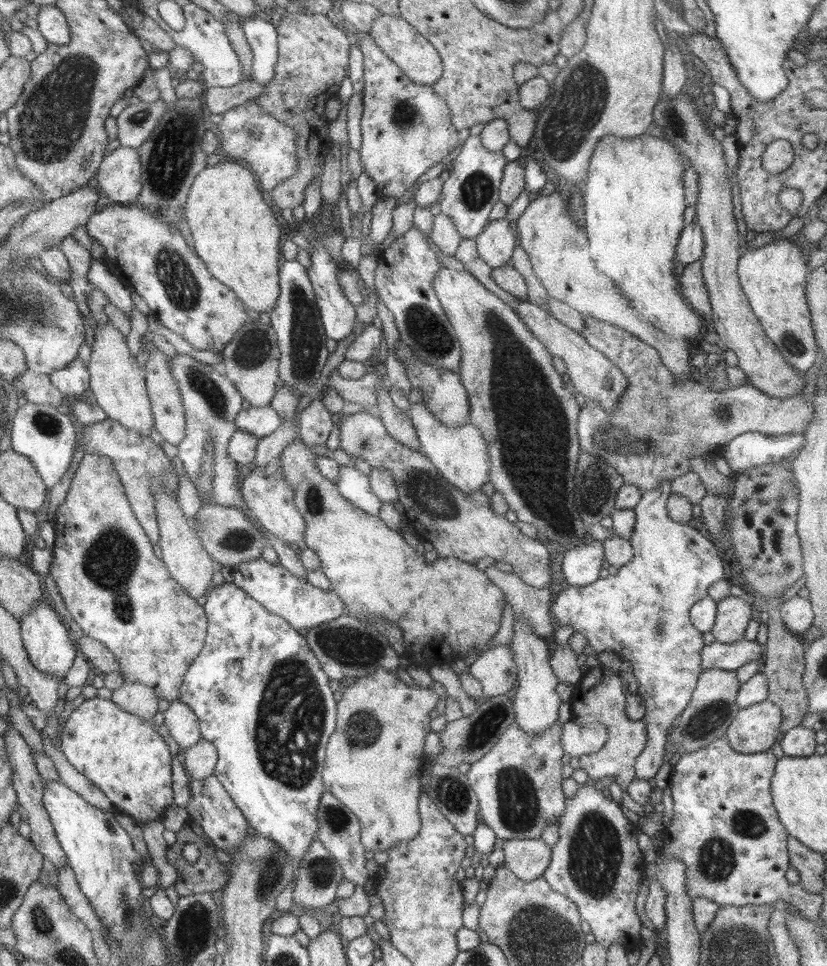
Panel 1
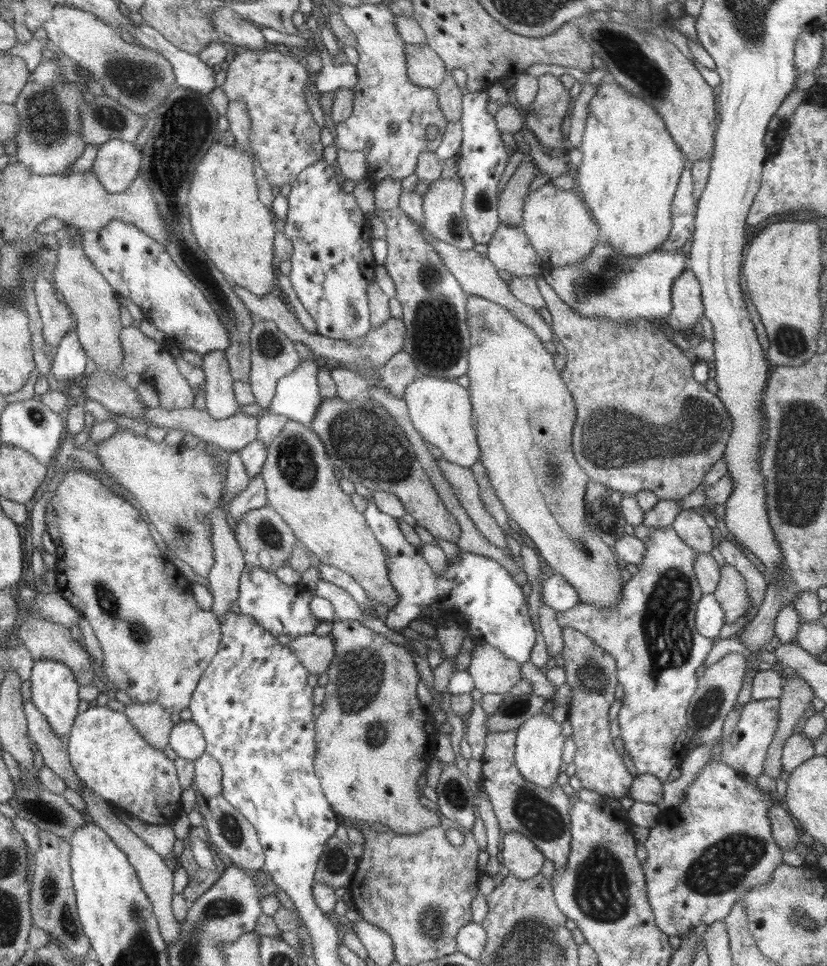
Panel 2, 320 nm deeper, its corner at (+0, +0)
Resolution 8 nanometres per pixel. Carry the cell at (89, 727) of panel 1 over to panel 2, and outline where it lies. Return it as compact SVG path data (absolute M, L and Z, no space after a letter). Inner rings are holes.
M107 706L88 708L78 714L71 731L65 738L69 752L69 761L81 782L90 790L100 795L117 808L124 809L128 814L140 818L151 825L172 825L182 810L180 786L174 761L164 755L162 749L148 744L135 726L128 721L124 713L110 710Z

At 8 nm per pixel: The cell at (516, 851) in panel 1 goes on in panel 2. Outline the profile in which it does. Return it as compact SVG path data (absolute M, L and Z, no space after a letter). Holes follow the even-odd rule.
M508 831L500 838L502 855L501 865L520 880L528 880L538 876L543 867L543 852L523 834Z

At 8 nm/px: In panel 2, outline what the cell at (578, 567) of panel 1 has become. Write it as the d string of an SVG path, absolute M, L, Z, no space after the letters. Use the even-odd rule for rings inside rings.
M556 573L544 581L541 586L541 596L543 601L556 612L570 610L580 602L577 590Z

